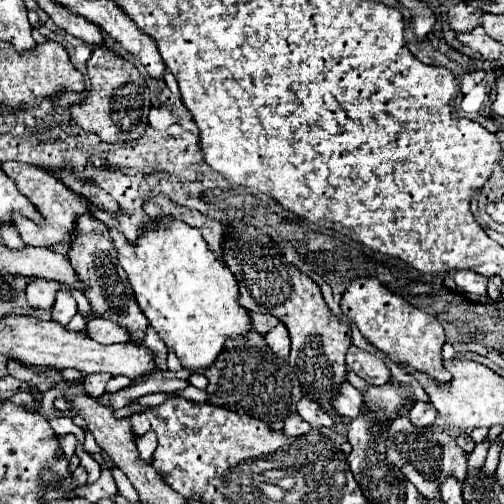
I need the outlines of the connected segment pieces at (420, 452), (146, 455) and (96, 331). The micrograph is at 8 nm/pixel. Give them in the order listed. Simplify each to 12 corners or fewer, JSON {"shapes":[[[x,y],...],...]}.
{"shapes":[[[407,416],[385,424],[387,460],[425,498],[449,474],[467,476],[467,456],[449,432]],[[153,432],[135,440],[139,456],[151,462],[157,446],[157,436]],[[91,318],[87,336],[103,342],[127,342],[125,328]]]}

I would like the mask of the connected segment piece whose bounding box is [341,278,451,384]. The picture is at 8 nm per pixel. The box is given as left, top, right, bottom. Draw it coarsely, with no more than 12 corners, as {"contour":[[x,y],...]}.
{"contour":[[373,278],[341,312],[393,362],[451,380],[443,326]]}

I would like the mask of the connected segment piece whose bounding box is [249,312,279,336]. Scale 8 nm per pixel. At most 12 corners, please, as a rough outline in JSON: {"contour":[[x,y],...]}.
{"contour":[[249,312],[253,328],[263,336],[279,324],[275,316]]}

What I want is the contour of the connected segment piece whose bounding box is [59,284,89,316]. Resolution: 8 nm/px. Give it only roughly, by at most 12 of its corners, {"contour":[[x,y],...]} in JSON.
{"contour":[[59,284],[61,288],[69,288],[73,292],[79,312],[89,314],[89,302],[79,290],[69,284]]}

